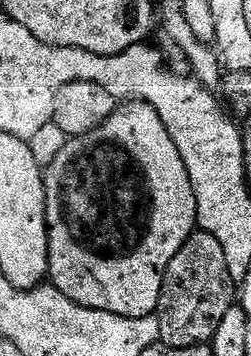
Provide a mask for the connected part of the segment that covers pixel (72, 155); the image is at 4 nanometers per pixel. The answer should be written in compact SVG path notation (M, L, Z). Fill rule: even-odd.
M143 100L119 103L115 107L114 113L99 128L83 136L71 136L67 139L64 150L60 150L60 154L56 154L56 162L52 162L45 168L44 179L46 182L48 262L50 263L49 283L53 284L56 290L60 290L60 294L72 298L72 302L76 302L85 308L100 310L133 320L155 315L160 302L161 284L166 267L172 262L172 258L175 258L180 248L184 246L186 239L196 231L198 223L196 194L193 193L188 170L185 169L180 151L177 150L176 144L164 126L164 122L161 121L160 114L151 104L145 104Z

